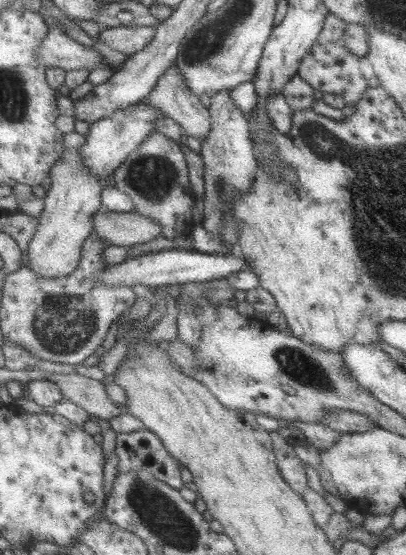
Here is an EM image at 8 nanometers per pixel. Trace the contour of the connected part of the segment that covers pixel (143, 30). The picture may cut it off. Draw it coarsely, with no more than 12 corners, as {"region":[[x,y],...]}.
{"region":[[101,27],[98,40],[127,56],[144,50],[156,27]]}

